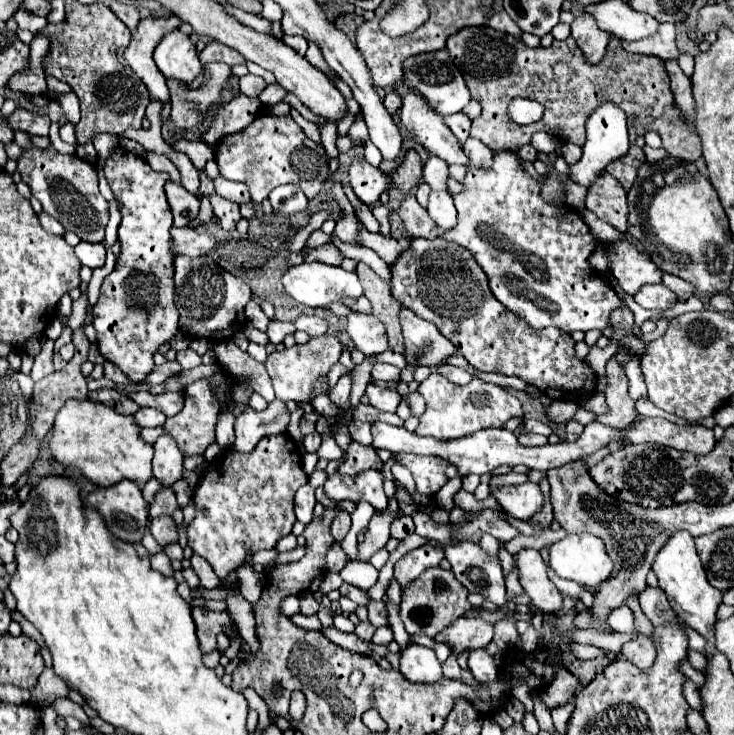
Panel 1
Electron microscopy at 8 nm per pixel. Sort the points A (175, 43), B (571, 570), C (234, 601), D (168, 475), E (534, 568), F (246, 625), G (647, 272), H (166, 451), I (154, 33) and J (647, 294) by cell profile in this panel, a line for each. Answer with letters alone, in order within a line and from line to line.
A
B
C F
D H
E
G
I
J

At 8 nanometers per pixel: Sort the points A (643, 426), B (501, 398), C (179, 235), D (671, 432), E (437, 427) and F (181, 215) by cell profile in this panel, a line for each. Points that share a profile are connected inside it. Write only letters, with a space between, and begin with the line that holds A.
A D
B E
C
F

